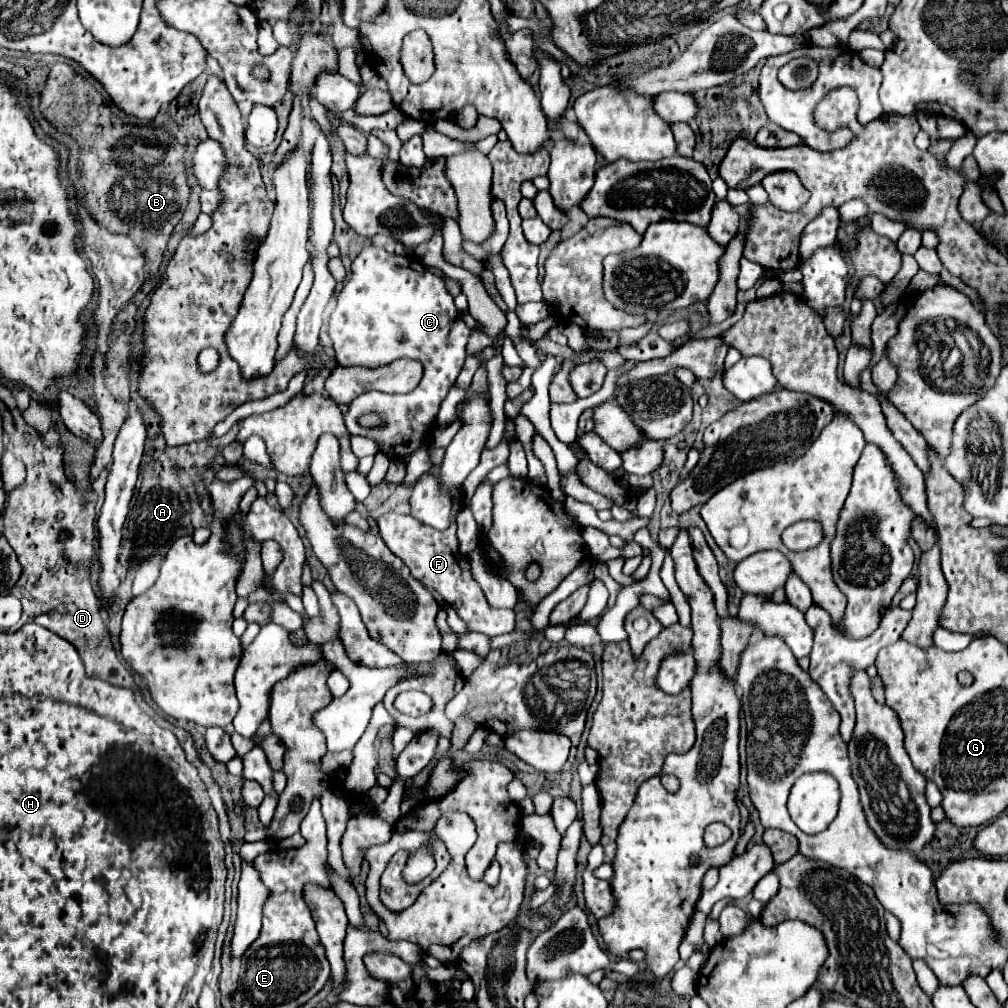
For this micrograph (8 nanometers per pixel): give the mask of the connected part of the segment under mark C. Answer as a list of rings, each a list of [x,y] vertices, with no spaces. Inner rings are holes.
[[[365,247],[351,267],[351,277],[347,285],[339,293],[339,301],[335,311],[329,317],[329,335],[333,339],[333,351],[339,365],[361,365],[367,369],[377,369],[383,365],[389,365],[401,357],[415,359],[423,365],[423,379],[421,383],[405,395],[391,395],[381,391],[367,391],[361,397],[357,397],[349,411],[345,413],[345,425],[351,435],[365,435],[379,443],[379,451],[389,455],[391,459],[409,459],[421,445],[427,443],[427,437],[431,433],[431,423],[437,417],[441,401],[447,397],[449,387],[457,381],[457,375],[465,363],[465,345],[469,339],[469,327],[461,321],[461,313],[457,311],[453,303],[453,295],[447,293],[445,281],[437,275],[433,275],[429,269],[425,269],[415,257],[401,257],[391,255],[385,249],[379,247]],[[367,413],[377,413],[385,427],[381,431],[367,431],[359,425],[359,417]]]

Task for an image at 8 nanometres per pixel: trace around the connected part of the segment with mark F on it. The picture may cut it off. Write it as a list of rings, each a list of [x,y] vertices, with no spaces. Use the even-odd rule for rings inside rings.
[[[385,513],[377,519],[379,535],[387,543],[387,547],[411,569],[413,577],[419,579],[427,589],[435,589],[455,611],[457,615],[469,625],[471,631],[479,631],[485,635],[503,635],[513,631],[515,617],[511,609],[495,609],[487,603],[481,587],[471,575],[469,557],[459,553],[459,541],[455,535],[455,521],[451,529],[437,531],[415,517],[399,515],[399,513]]]

